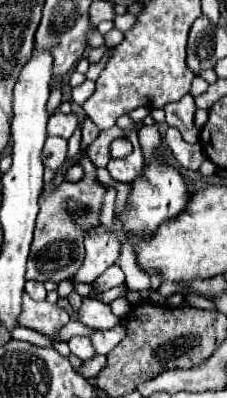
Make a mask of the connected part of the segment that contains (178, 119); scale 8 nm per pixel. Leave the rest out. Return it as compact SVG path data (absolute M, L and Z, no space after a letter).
M186 94L182 100L176 100L176 102L170 102L164 106L168 126L176 126L188 144L198 142L198 130L194 126L196 110L198 108L194 106L194 98L190 94Z

